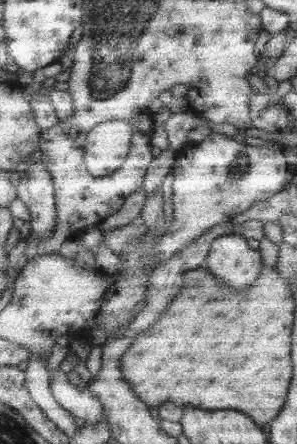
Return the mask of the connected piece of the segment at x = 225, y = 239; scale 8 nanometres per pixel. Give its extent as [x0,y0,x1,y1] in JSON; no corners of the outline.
[203,233,263,290]

